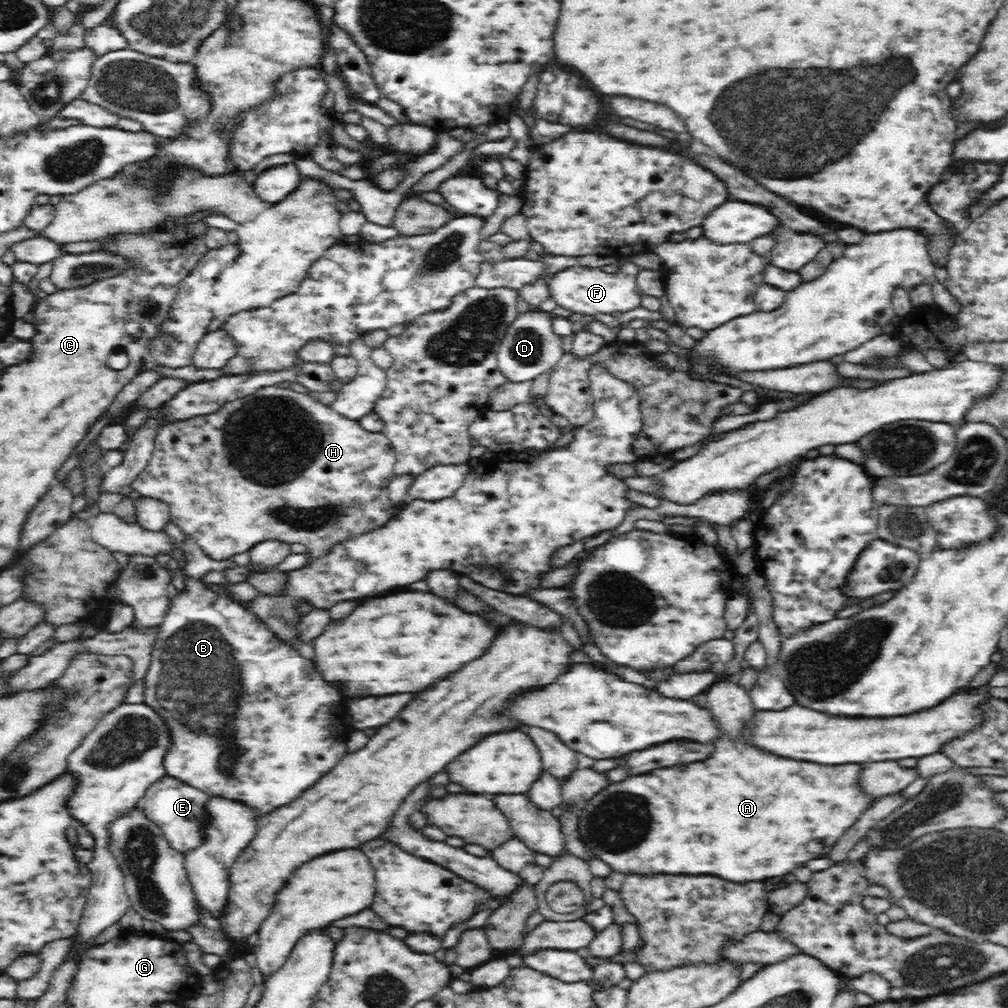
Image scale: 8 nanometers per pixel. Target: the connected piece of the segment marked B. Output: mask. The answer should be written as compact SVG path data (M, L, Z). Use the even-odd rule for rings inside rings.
M183 577L186 589L171 599L168 614L156 632L150 666L143 678L144 703L161 717L170 733L170 748L162 758L165 776L197 788L210 798L244 803L258 816L264 816L296 800L346 756L342 726L330 738L308 736L310 716L346 710L346 704L340 692L318 676L310 659L302 658L278 639L240 602L227 594L216 594L200 578ZM202 696L204 714L194 714Z

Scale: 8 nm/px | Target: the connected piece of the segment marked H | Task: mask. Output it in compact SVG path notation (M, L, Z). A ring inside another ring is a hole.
M268 386L254 391L252 394L227 402L215 413L195 416L188 420L176 421L157 430L154 438L154 450L148 464L131 484L142 497L167 502L171 512L171 522L179 526L184 532L194 538L195 547L206 553L206 557L221 561L232 558L235 554L250 550L257 542L264 540L283 540L284 542L299 542L306 546L305 565L311 565L317 558L330 552L330 549L353 536L366 534L380 528L391 518L392 510L397 505L390 500L388 492L389 478L393 474L397 456L390 446L389 440L382 432L368 432L359 421L350 420L338 414L329 405L320 403L314 393L300 393L288 388Z

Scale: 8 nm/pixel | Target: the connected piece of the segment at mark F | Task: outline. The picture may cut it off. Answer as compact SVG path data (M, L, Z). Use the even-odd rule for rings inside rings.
M616 264L619 266L615 274L606 273L602 269L575 266L566 268L548 278L549 295L560 308L576 312L576 314L612 314L612 312L628 312L641 306L641 295L638 291L636 274L638 266L634 264Z

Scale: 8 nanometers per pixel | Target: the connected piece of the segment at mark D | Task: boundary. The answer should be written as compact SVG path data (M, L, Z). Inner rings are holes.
M538 309L519 313L516 320L510 323L499 346L497 359L504 376L512 382L525 382L555 367L564 353L562 337L552 331L552 316Z

